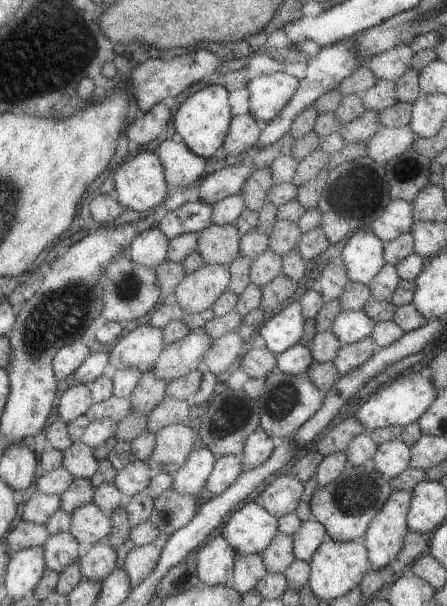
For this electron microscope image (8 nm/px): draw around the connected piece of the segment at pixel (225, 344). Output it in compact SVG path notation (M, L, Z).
M235 330L215 338L203 352L197 368L201 372L210 371L215 376L227 368L233 368L242 352L243 343Z

